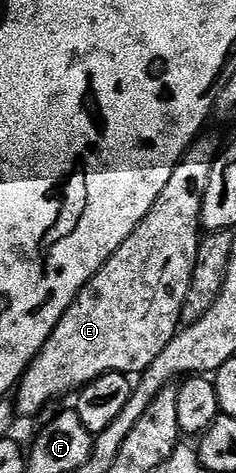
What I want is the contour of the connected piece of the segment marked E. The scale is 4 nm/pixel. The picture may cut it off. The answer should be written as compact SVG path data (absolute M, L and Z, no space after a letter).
M199 136L187 149L186 156L172 171L172 179L168 179L156 203L152 203L152 211L140 219L136 231L132 231L132 235L120 243L104 267L96 271L93 279L78 292L78 297L68 307L60 323L56 323L52 335L48 335L44 347L40 347L32 363L22 372L22 379L16 386L16 413L19 418L36 416L57 397L70 392L73 394L105 373L145 373L146 368L156 363L156 355L160 355L160 351L164 351L164 347L168 347L168 343L172 343L174 336L180 332L182 308L196 267L202 229L202 196L204 191L208 191L210 167L220 149L220 145L206 136Z

